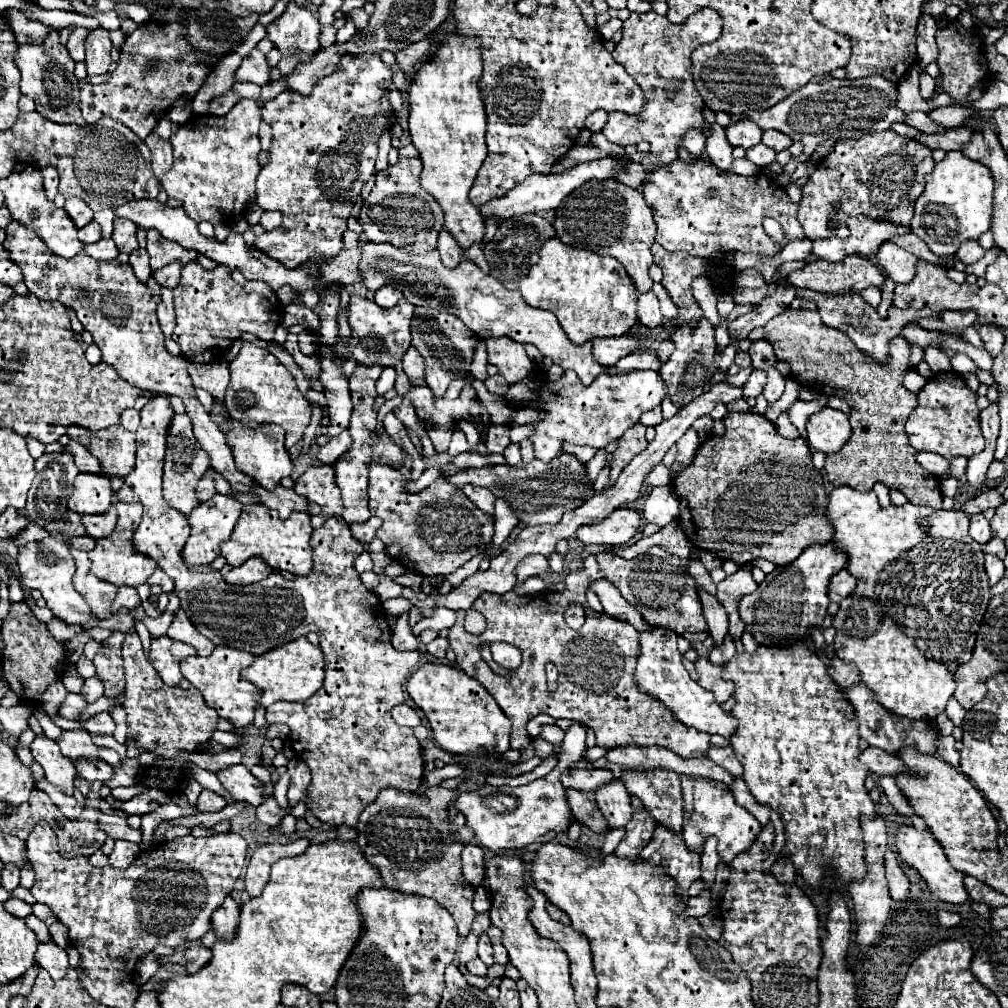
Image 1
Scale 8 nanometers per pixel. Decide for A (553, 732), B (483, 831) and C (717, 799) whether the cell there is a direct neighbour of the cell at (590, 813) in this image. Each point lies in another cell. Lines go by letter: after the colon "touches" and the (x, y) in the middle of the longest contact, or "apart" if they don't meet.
A: apart
B: touches (569, 805)
C: apart

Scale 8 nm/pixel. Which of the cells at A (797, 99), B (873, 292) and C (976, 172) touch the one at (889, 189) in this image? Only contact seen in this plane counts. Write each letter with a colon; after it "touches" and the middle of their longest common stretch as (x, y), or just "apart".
A: touches (862, 135)
B: apart
C: touches (920, 194)

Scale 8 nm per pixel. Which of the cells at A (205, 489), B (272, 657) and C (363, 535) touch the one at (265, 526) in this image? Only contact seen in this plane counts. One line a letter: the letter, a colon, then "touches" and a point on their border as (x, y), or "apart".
A: apart
B: apart
C: apart

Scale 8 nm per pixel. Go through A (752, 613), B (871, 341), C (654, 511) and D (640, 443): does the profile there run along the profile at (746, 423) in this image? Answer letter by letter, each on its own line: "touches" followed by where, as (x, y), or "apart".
A: touches (802, 552)
B: apart
C: touches (678, 500)
D: apart

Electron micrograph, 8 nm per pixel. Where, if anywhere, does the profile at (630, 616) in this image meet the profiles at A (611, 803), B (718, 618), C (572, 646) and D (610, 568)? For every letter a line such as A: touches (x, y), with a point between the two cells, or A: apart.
A: apart
B: apart
C: touches (622, 621)
D: touches (629, 603)

